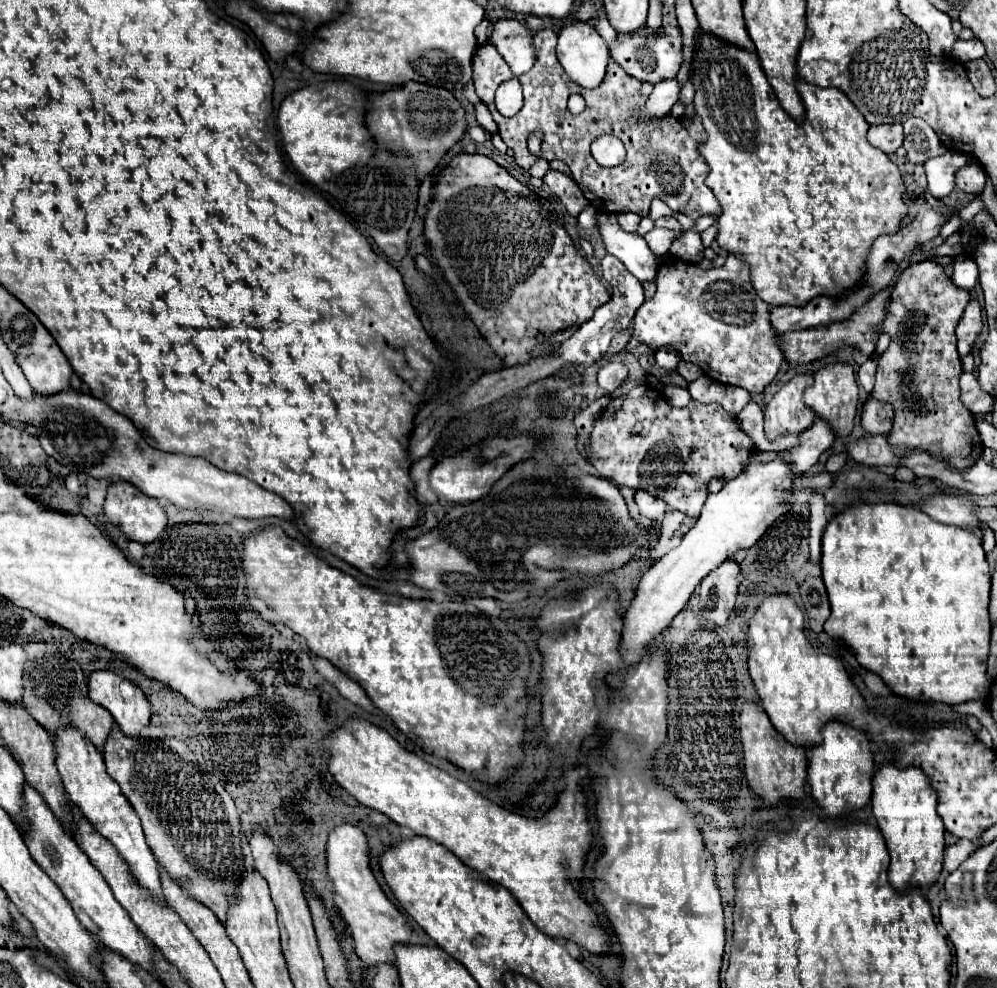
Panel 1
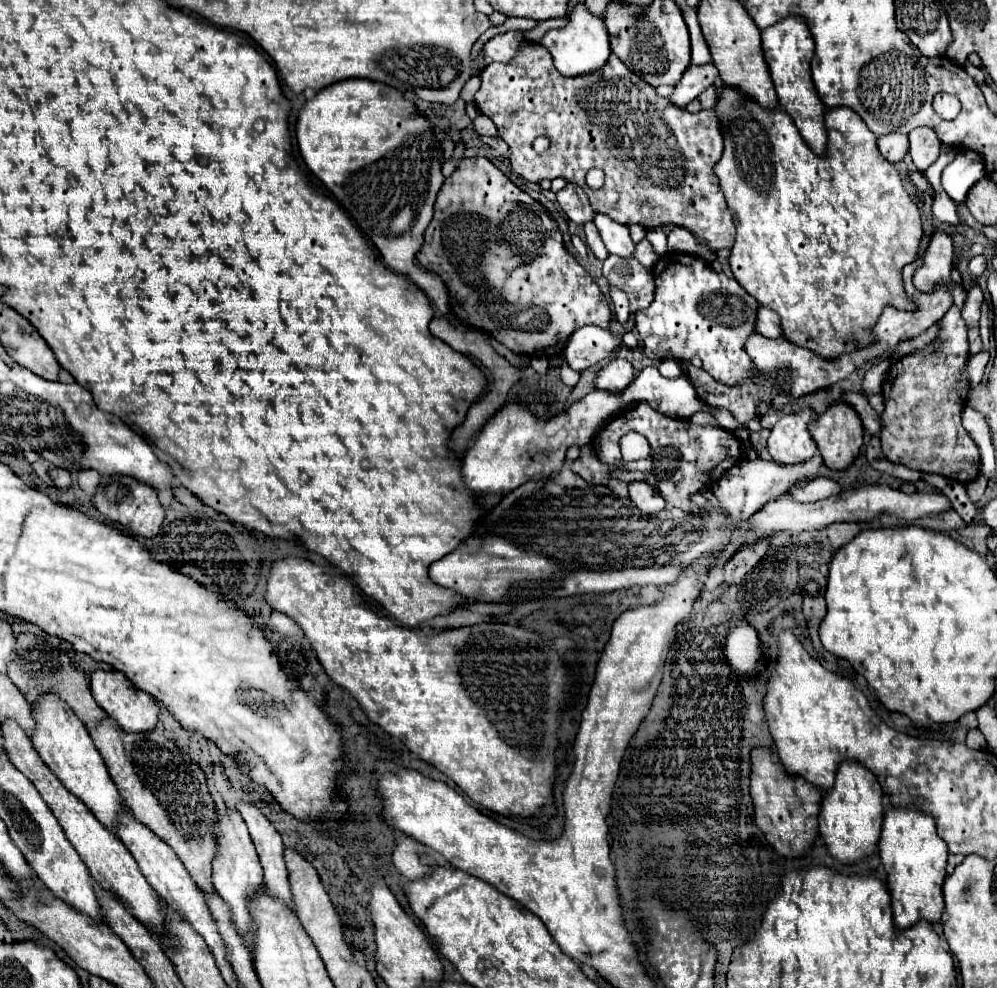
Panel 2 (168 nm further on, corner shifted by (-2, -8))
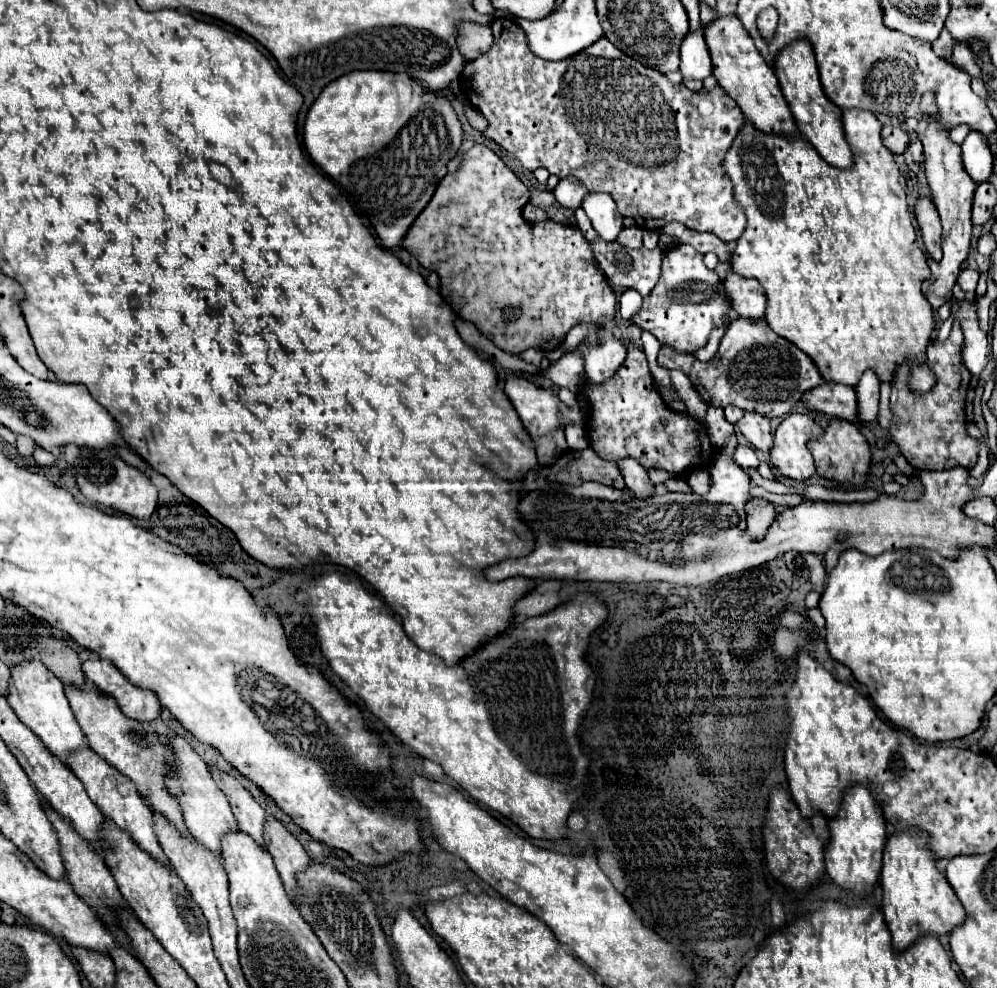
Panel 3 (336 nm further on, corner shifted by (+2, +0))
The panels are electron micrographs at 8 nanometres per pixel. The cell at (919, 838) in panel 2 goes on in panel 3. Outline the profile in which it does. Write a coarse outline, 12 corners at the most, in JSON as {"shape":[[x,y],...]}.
{"shape":[[906,827],[882,857],[894,949],[950,933],[964,907],[928,833]]}

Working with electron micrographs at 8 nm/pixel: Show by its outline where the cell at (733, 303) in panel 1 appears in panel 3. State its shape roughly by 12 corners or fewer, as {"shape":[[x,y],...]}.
{"shape":[[694,247],[664,251],[632,317],[694,353],[730,325],[724,281]]}

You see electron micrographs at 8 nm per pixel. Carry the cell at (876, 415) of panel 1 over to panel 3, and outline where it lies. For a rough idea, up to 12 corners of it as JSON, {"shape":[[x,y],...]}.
{"shape":[[826,381],[808,391],[808,409],[858,421],[854,387]]}

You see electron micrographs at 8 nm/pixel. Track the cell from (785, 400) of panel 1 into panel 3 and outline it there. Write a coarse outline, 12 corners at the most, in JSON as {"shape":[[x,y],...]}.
{"shape":[[788,413],[774,431],[770,463],[778,475],[808,479],[808,441],[822,427]]}

